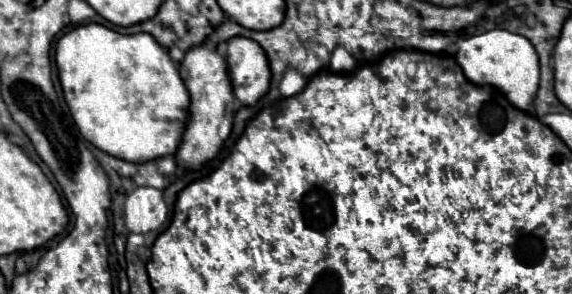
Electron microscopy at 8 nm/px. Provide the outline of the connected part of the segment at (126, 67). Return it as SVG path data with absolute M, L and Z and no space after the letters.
M99 24L77 26L67 32L55 48L55 64L59 70L61 88L73 120L83 134L99 150L131 162L149 162L177 152L189 106L189 92L179 76L177 64L165 48L159 48L151 34L119 34Z

